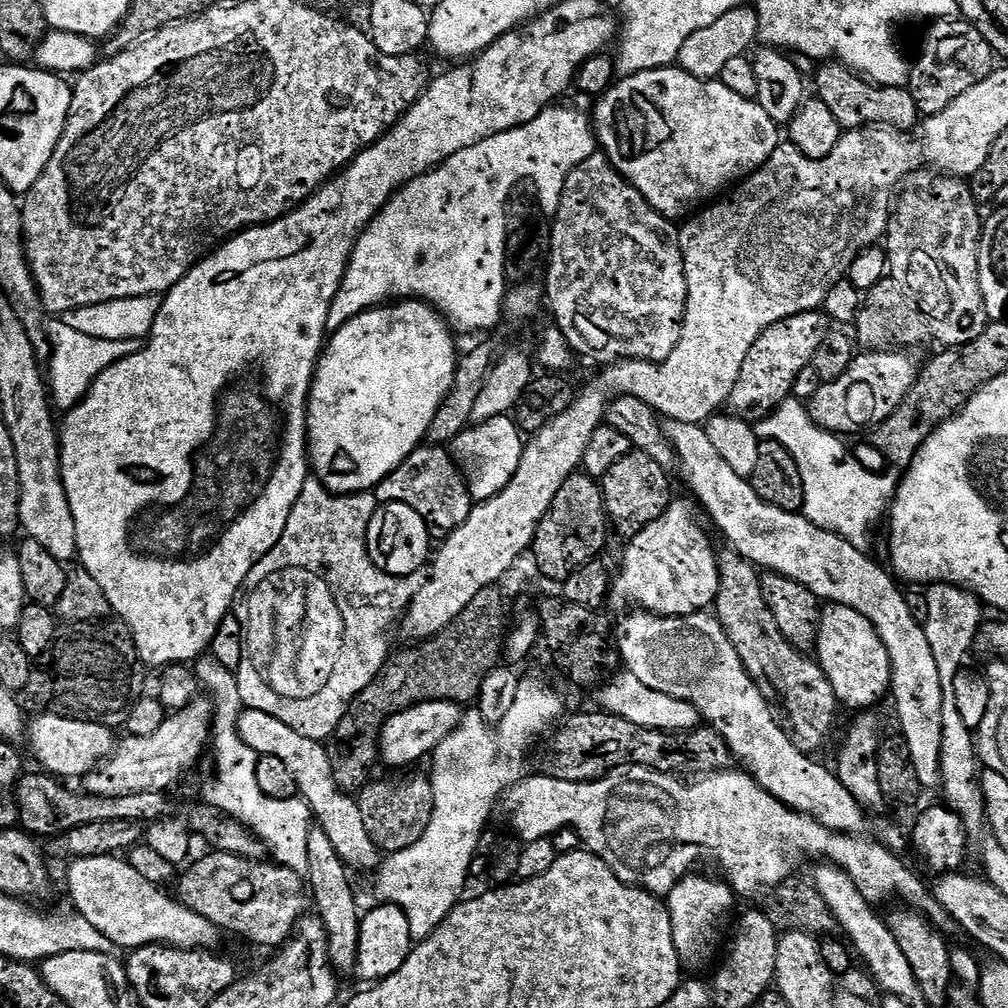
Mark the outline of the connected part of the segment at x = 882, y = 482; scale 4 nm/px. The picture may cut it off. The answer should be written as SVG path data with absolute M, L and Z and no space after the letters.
M795 398L782 401L767 418L755 421L754 427L756 435L761 440L773 440L786 446L786 450L790 450L794 462L798 462L798 470L802 474L802 486L804 487L802 515L814 526L818 526L822 530L830 530L834 534L844 537L845 540L849 540L854 547L867 549L868 543L872 540L872 527L880 519L882 519L881 521L885 519L892 497L896 495L897 477L871 472L866 470L866 466L858 466L858 458L854 458L849 445L844 445L840 441L843 439L837 433L827 432L824 428L818 427L810 418L807 407Z

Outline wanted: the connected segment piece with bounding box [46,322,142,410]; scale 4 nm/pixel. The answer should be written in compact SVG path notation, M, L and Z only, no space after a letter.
M56 322L50 328L50 348L52 357L46 360L46 384L50 389L50 400L57 409L67 410L75 406L88 393L90 386L114 362L134 354L142 347L141 341L123 340L122 342L106 342L106 338L89 338L62 322Z

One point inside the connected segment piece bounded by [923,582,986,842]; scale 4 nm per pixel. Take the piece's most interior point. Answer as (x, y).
(954, 616)

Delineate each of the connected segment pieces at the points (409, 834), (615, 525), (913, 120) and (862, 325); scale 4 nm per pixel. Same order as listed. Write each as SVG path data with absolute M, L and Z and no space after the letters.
M427 775L404 776L401 780L373 779L358 793L358 803L366 834L370 834L381 853L391 854L414 846L426 834L426 826L430 826L434 814L434 790Z
M632 451L626 458L620 459L611 470L606 470L602 478L604 493L604 511L608 513L611 531L623 538L631 538L642 534L650 522L662 518L662 514L674 499L672 480L669 469L658 466L654 458L645 452Z
M824 62L815 69L815 95L826 106L830 106L834 118L838 118L841 129L870 128L873 126L887 126L901 130L911 130L921 119L918 106L914 102L912 93L907 87L881 88L880 85L869 82L859 72L854 72L839 62Z
M885 278L863 293L854 325L854 340L861 349L870 352L913 350L930 340L930 325L911 294L897 280Z

